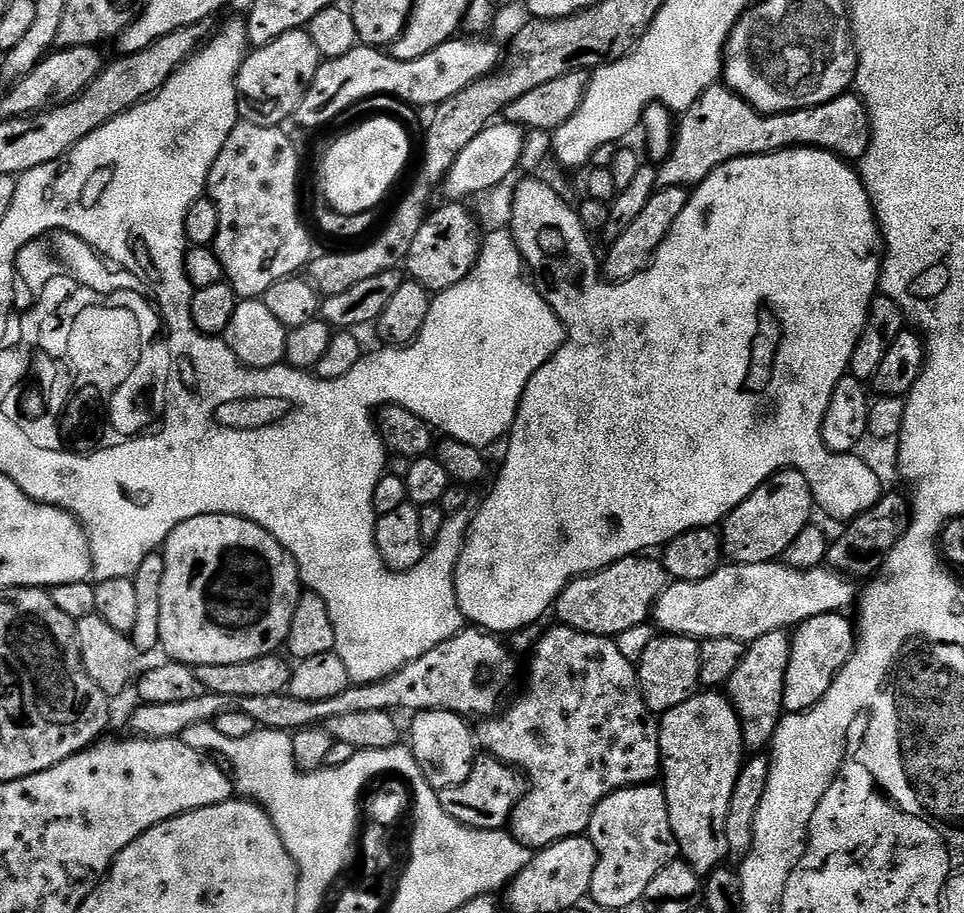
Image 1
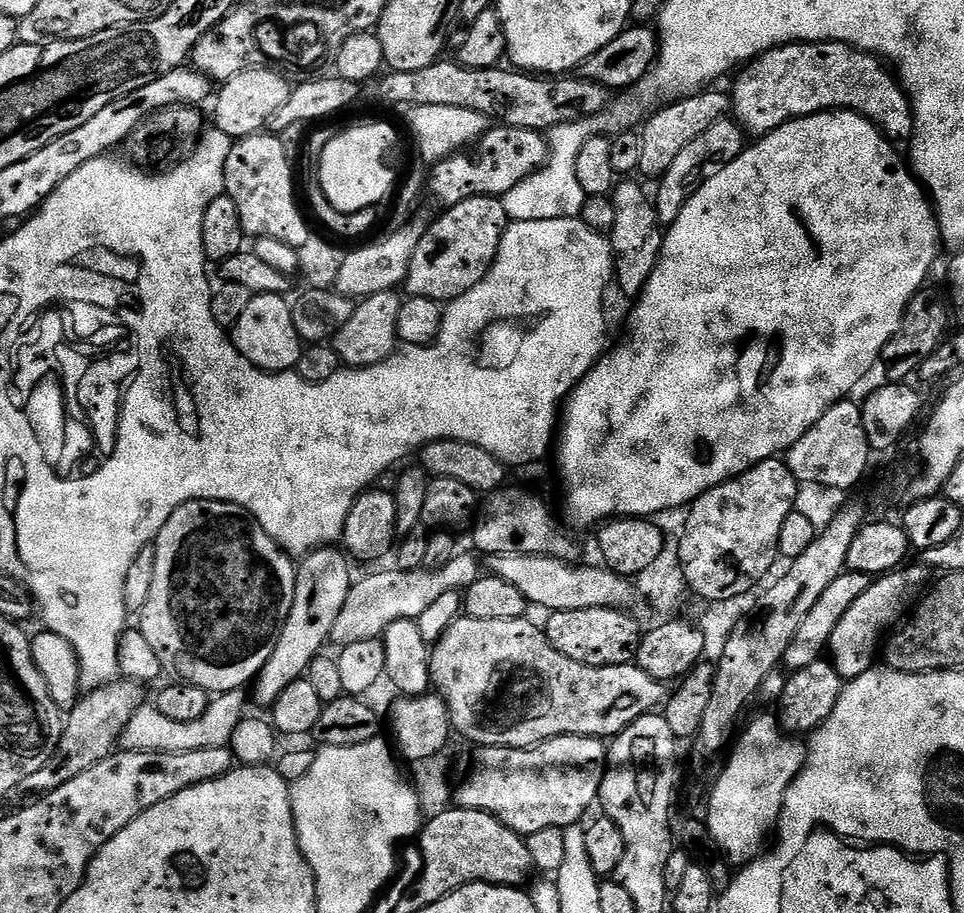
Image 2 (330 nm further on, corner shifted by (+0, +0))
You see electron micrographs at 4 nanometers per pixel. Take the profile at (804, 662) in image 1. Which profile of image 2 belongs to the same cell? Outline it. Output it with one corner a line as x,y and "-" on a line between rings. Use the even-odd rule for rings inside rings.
922,564
907,568
885,573
875,579
866,593
842,616
842,621
838,622
837,629
831,635
828,652
835,668
845,680
860,677
875,665
876,650
884,632
886,634
893,629
909,611
909,604
914,604
923,593
922,588
932,575
931,569

